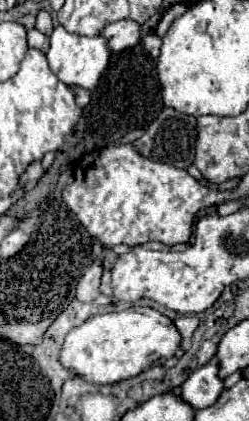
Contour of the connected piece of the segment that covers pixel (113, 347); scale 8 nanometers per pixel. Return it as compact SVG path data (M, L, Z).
M129 307L125 311L93 315L75 327L61 349L63 367L91 383L117 383L139 375L157 361L165 363L181 347L181 333L169 317L151 307Z

